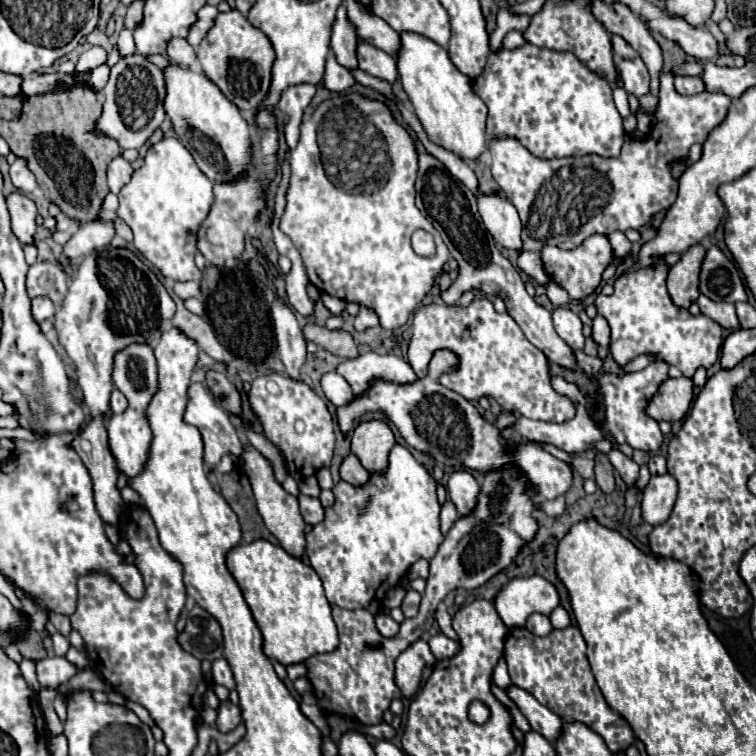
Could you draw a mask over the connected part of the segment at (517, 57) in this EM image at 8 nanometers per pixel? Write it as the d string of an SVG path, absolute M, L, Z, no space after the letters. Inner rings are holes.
M524 44L514 50L500 48L492 52L484 72L472 82L474 92L488 106L486 136L494 138L516 138L524 148L542 160L552 158L570 158L570 156L588 156L596 154L602 158L616 158L624 144L624 126L622 116L618 114L612 88L606 80L600 80L596 72L588 72L572 52L556 52L540 48L534 44Z

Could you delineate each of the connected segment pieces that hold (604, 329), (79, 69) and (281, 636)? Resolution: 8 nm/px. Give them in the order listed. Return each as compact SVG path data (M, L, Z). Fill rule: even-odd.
M600 314L594 318L592 338L594 338L594 342L596 342L598 346L608 348L608 344L610 344L610 326L608 326L608 322L604 320L604 316L600 316Z
M90 46L86 52L80 54L80 58L78 58L78 62L76 62L74 76L76 76L76 78L84 76L88 70L92 70L92 68L104 64L106 58L108 58L108 56L106 56L104 48L100 48L100 46Z
M268 540L234 546L226 554L226 566L252 610L252 616L262 632L262 650L268 658L288 666L304 662L320 652L332 652L338 646L330 604L312 566Z

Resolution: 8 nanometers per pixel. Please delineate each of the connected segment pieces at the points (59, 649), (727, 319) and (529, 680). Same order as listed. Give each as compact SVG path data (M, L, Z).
M59 633L52 635L51 639L54 645L55 654L59 657L65 657L70 647L68 639Z
M700 294L698 306L700 306L700 312L704 316L716 320L722 328L728 328L728 330L738 330L740 328L738 316L736 316L736 310L734 310L732 304L728 304L728 302L712 302L710 298Z
M576 626L564 630L552 630L548 636L534 636L526 628L512 628L506 636L504 658L508 662L512 684L528 690L540 704L550 708L554 714L562 716L566 722L584 722L596 734L600 734L612 754L626 752L634 744L634 732L628 722L612 712L596 686L588 658L586 642Z

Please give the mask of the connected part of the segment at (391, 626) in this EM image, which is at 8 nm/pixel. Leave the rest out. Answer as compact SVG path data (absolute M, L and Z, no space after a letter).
M378 614L376 616L376 626L378 626L378 632L386 638L394 638L398 634L398 628L400 628L388 614Z

